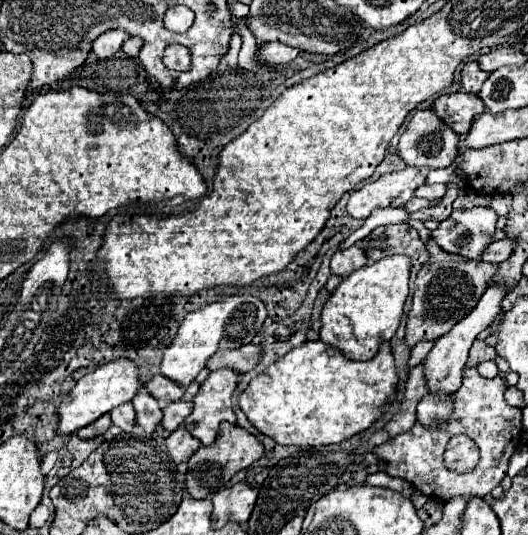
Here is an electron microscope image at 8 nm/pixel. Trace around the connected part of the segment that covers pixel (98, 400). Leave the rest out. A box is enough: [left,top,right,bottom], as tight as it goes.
[58,359,142,435]

